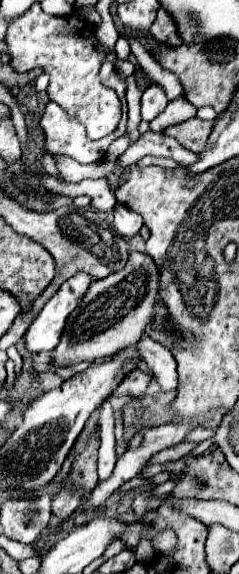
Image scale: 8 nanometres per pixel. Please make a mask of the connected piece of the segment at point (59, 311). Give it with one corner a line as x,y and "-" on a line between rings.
81,272
61,284
57,294
45,304
45,308
25,334
25,344
29,352
51,352
57,346
69,314
79,306
91,282
93,278

